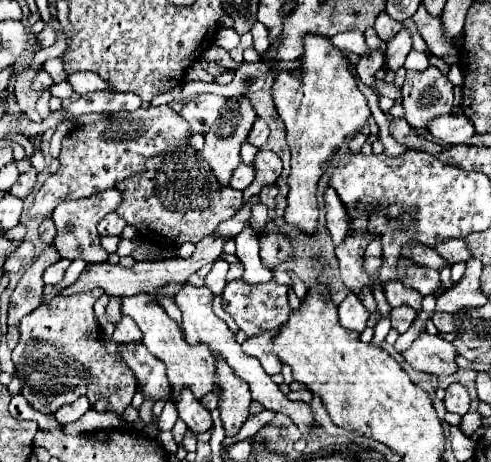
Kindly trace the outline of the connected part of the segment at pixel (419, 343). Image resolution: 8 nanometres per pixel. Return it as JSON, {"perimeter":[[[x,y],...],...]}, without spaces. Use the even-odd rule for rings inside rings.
{"perimeter":[[[420,334],[418,340],[412,342],[412,346],[406,352],[402,352],[402,356],[414,370],[428,372],[434,376],[448,376],[458,370],[458,352],[454,344],[442,340],[438,334]]]}

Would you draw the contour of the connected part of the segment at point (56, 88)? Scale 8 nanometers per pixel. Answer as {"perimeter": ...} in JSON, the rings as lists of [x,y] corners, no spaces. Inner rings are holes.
{"perimeter":[[[62,82],[62,84],[52,84],[50,86],[50,94],[52,96],[56,96],[56,98],[60,98],[60,100],[64,100],[64,98],[70,98],[72,96],[72,86],[68,84],[68,82]]]}

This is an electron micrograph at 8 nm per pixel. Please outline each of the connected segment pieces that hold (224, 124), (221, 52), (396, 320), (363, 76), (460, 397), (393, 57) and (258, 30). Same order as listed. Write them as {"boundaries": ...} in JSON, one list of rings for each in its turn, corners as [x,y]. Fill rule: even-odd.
{"boundaries":[[[[232,96],[220,110],[220,118],[206,132],[206,144],[204,144],[202,156],[210,162],[214,174],[222,186],[228,186],[228,180],[230,180],[234,168],[240,164],[240,146],[244,144],[254,120],[256,120],[254,104],[246,96]]],[[[215,44],[210,46],[210,48],[208,50],[206,50],[206,52],[204,52],[202,57],[206,61],[209,60],[210,62],[216,62],[216,63],[220,64],[225,69],[237,69],[238,66],[240,66],[240,64],[243,64],[245,62],[245,61],[243,61],[242,63],[240,63],[240,62],[236,62],[236,61],[232,60],[232,58],[230,57],[230,55],[227,51],[225,51],[223,48],[221,48]]],[[[402,306],[402,308],[392,308],[392,314],[390,314],[390,320],[392,320],[392,328],[398,332],[398,334],[404,334],[410,324],[414,322],[416,318],[416,312],[408,306]]],[[[372,50],[368,56],[362,56],[360,62],[358,62],[358,76],[360,76],[360,80],[362,80],[378,98],[380,98],[380,94],[378,94],[378,90],[376,90],[374,80],[376,80],[376,72],[380,70],[380,60],[384,60],[384,56],[380,54],[380,50]]],[[[450,384],[446,388],[446,398],[444,398],[444,406],[448,412],[456,412],[460,416],[464,416],[470,408],[470,396],[466,392],[466,388],[462,384]]],[[[402,28],[388,44],[388,52],[386,52],[386,66],[390,70],[398,70],[400,66],[404,66],[404,60],[408,56],[408,52],[412,50],[412,40],[410,40],[410,30]]],[[[256,22],[250,32],[252,32],[252,36],[254,36],[254,50],[258,52],[260,58],[264,58],[264,54],[266,54],[266,50],[268,50],[268,44],[270,44],[270,42],[268,42],[268,32],[266,32],[264,24]]]]}

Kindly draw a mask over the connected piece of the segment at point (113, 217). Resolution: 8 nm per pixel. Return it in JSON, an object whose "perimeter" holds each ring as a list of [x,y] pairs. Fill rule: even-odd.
{"perimeter":[[[112,212],[100,220],[98,232],[100,232],[100,236],[120,236],[124,226],[126,226],[126,220],[120,218],[116,212]]]}

